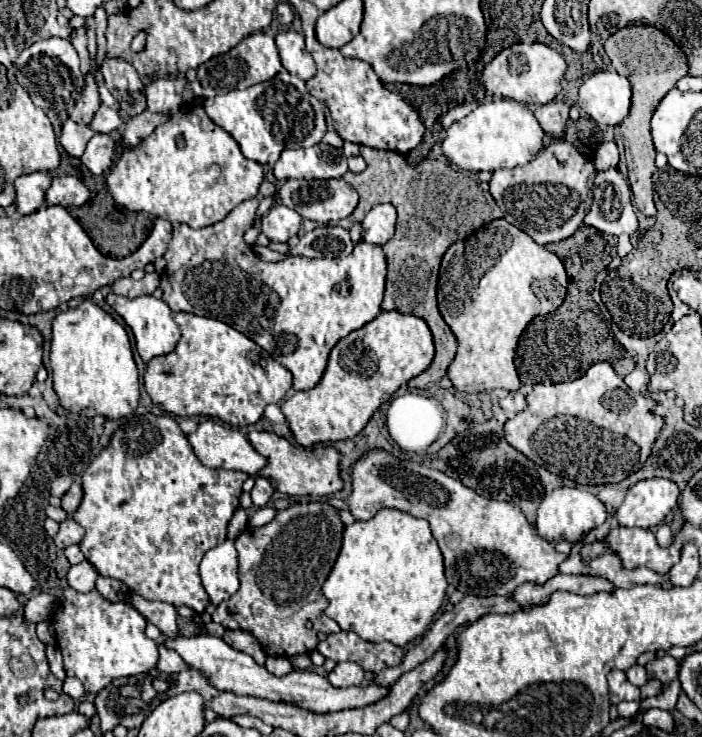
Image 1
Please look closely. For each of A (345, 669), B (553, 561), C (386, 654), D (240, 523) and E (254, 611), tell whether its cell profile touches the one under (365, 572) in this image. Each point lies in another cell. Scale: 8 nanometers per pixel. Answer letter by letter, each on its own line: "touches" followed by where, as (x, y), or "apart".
A: apart
B: touches (430, 531)
C: touches (370, 640)
D: apart
E: touches (325, 581)

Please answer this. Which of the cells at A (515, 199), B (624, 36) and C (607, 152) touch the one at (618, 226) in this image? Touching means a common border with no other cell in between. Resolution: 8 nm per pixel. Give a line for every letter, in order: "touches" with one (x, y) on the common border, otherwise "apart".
A: touches (591, 183)
B: touches (631, 196)
C: touches (606, 170)

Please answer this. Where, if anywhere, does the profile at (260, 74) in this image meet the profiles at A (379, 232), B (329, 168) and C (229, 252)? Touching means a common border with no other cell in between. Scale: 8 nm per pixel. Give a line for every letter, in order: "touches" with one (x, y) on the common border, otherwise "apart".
A: apart
B: apart
C: apart

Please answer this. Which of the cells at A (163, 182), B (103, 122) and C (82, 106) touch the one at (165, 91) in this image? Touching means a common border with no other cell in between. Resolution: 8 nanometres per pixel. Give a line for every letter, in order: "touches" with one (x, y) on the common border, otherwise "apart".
A: touches (177, 111)
B: apart
C: apart

